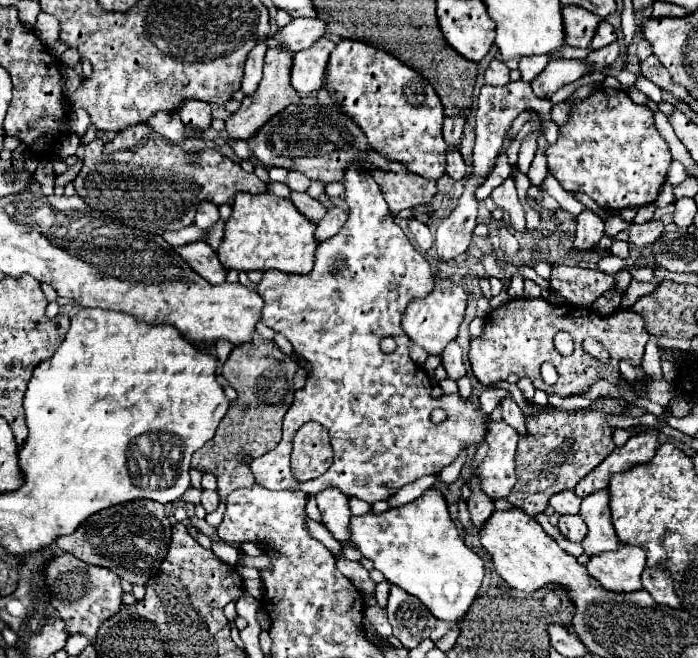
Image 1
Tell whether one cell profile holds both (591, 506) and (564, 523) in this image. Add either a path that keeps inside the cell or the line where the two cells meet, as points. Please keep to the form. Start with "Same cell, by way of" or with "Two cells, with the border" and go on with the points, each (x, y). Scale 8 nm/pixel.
Two cells, with the border (579, 513), (581, 515), (581, 518), (585, 521), (586, 527), (588, 528), (588, 532), (586, 533), (585, 539), (581, 543)

